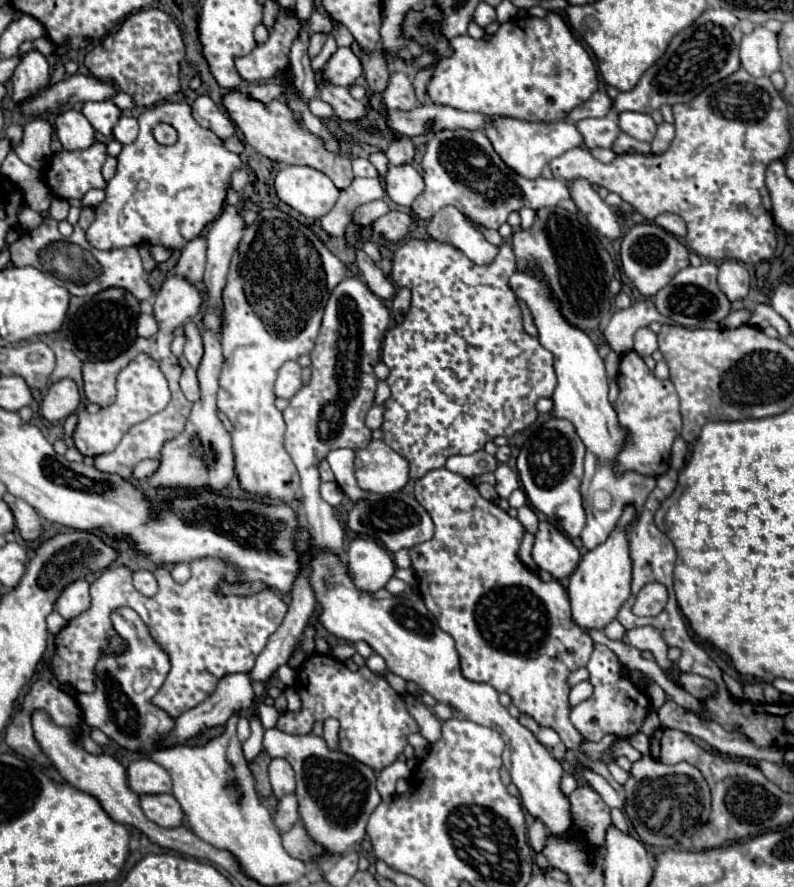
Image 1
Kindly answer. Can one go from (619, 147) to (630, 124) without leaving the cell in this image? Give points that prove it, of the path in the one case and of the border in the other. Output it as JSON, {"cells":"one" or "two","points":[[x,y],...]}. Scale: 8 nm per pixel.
{"cells":"two","points":[[621,132],[626,133],[626,135],[630,135],[630,137],[634,137],[634,139],[637,139],[638,141],[651,143]]}

